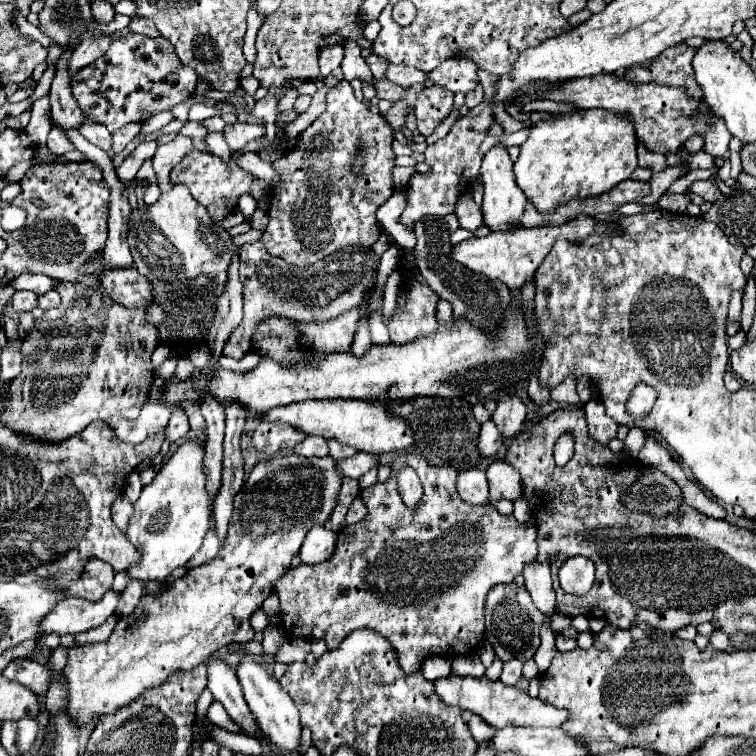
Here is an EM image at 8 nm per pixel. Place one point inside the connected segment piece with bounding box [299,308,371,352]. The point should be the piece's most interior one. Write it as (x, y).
(338, 334)

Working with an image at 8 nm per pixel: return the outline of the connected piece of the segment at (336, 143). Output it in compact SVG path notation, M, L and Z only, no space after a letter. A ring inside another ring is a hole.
M341 82L327 94L327 110L301 132L299 142L281 160L271 166L279 172L281 182L269 194L269 224L263 232L263 244L271 256L285 260L291 266L311 266L333 252L347 246L373 246L381 236L381 226L375 216L377 208L393 194L393 132L381 114L371 114L367 104L357 100L349 82ZM363 152L363 172L355 176L355 156Z

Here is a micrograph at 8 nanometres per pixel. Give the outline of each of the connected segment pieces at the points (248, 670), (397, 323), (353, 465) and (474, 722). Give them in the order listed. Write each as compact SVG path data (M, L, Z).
M245 654L237 666L237 676L239 684L243 688L245 700L263 730L263 734L281 750L281 752L299 752L301 744L301 722L299 722L299 712L293 704L293 700L287 696L287 692L279 686L275 676L267 672L263 664L257 664L251 654Z
M409 272L405 274L405 286L407 304L403 310L397 308L395 316L387 324L390 343L394 345L409 344L423 336L431 336L439 328L439 296L429 288L429 284L421 276L409 280Z
M357 452L353 458L347 460L337 460L335 466L339 468L339 472L347 478L359 478L363 476L367 470L371 470L373 466L377 466L377 458L365 452Z
M463 712L463 722L469 726L469 730L477 742L491 740L491 736L495 734L495 728L491 728L489 724L483 724L483 720L479 720L479 716L475 716L473 712Z

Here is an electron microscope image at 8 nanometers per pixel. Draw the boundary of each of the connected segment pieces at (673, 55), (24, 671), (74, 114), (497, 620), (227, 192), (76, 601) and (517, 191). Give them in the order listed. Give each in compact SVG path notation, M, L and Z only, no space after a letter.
M675 44L667 48L659 58L655 58L649 68L637 66L627 70L627 78L633 82L659 82L677 88L685 88L689 96L701 98L703 92L695 82L695 74L691 68L691 60L695 56L695 48L687 44Z
M55 648L45 664L39 664L29 658L17 658L9 662L9 666L3 670L3 676L21 682L37 696L45 696L53 680L53 674L59 674L65 666L65 656L67 652L63 652L63 648Z
M75 48L63 52L61 60L57 62L57 72L51 84L49 102L51 102L51 116L61 124L61 128L77 128L83 120L83 110L79 108L75 96L71 94L71 82L67 78L67 60Z
M499 584L487 596L487 610L485 610L485 638L495 648L495 654L505 662L517 658L521 662L531 660L537 646L539 646L539 628L543 624L543 614L535 608L529 592L523 586Z
M191 150L173 170L171 170L171 180L175 182L183 182L187 184L187 188L191 190L193 198L197 202L201 202L207 212L211 214L211 218L215 222L227 218L235 208L237 208L237 200L241 194L249 192L249 186L251 186L251 174L239 170L233 160L229 162L229 166L217 158L217 156L211 156L211 154L205 154L205 152L199 152L199 150Z
M109 590L103 600L89 602L81 598L67 598L41 620L39 624L39 638L45 634L79 634L103 624L117 608L119 594Z
M493 146L481 164L481 180L483 180L483 218L485 224L491 230L513 230L517 228L517 222L523 214L527 198L523 196L523 190L515 184L513 176L513 162L509 158L509 152L505 146Z

